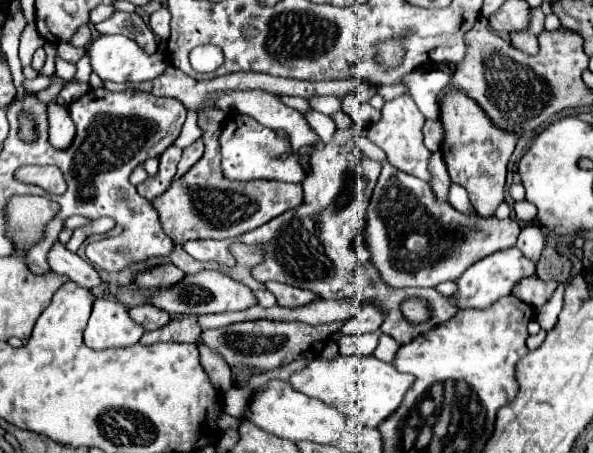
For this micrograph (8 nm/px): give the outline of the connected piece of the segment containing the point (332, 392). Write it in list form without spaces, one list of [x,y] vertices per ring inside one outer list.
[[[337,355],[335,359],[317,357],[317,359],[309,361],[301,371],[295,371],[289,377],[289,383],[293,385],[293,389],[297,389],[309,397],[321,399],[325,405],[329,405],[329,407],[337,409],[339,413],[343,413],[345,417],[349,417],[347,421],[351,425],[377,427],[403,401],[405,391],[413,383],[413,375],[399,373],[393,365],[383,363],[383,361],[375,359],[373,355],[369,355],[369,357]]]

